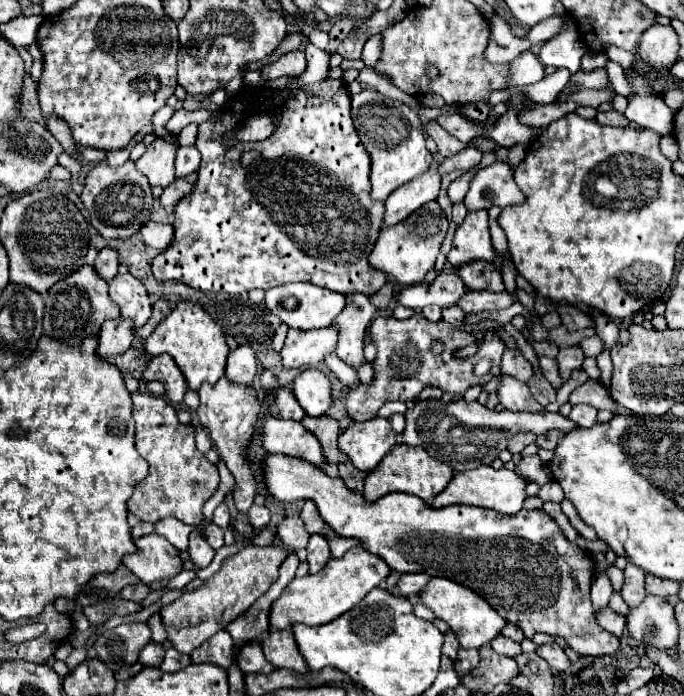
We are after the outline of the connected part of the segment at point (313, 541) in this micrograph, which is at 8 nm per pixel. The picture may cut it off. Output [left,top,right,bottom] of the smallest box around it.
[308,534,330,574]

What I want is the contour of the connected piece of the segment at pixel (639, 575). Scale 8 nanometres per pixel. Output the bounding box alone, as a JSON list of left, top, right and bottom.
[620,562,646,606]

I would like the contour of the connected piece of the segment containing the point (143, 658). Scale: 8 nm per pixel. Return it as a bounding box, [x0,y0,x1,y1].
[140,642,164,666]

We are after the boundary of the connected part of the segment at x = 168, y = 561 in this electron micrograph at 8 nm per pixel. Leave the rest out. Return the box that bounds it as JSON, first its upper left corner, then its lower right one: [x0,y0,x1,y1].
[122,534,182,584]

